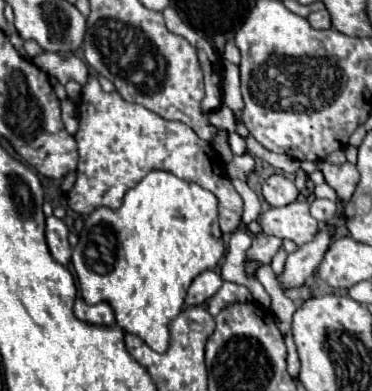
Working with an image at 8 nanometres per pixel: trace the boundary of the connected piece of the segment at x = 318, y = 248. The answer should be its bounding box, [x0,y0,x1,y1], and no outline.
[279,224,335,288]

